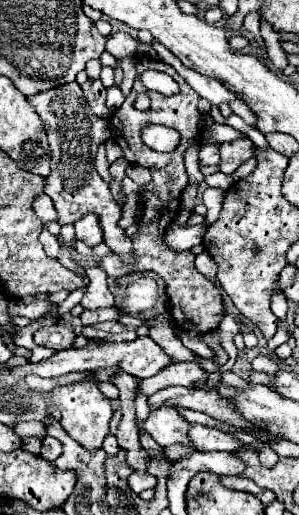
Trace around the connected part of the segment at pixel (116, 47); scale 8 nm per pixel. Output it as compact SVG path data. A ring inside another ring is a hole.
M114 32L108 36L108 42L106 42L106 50L114 58L124 58L128 54L136 54L136 46L138 46L138 42L128 32Z

